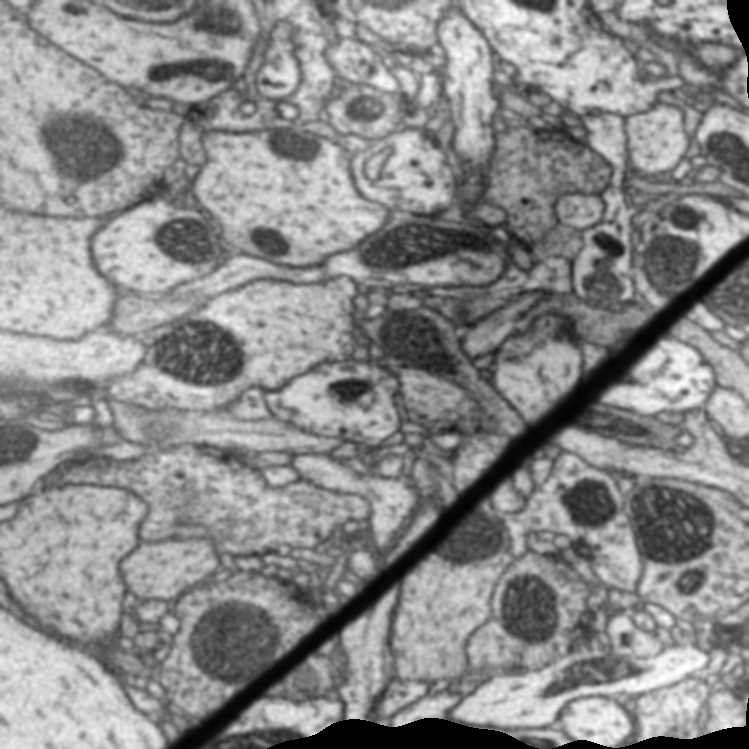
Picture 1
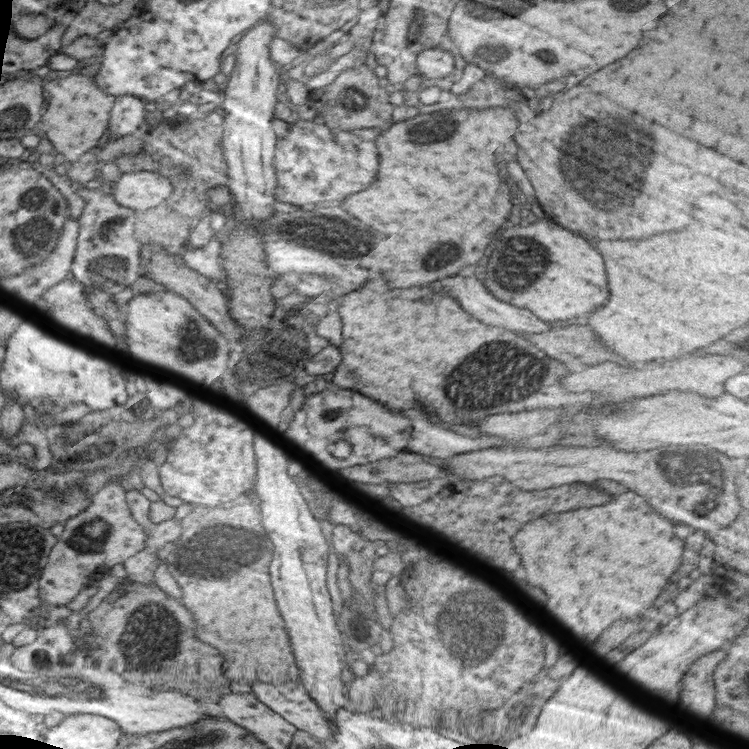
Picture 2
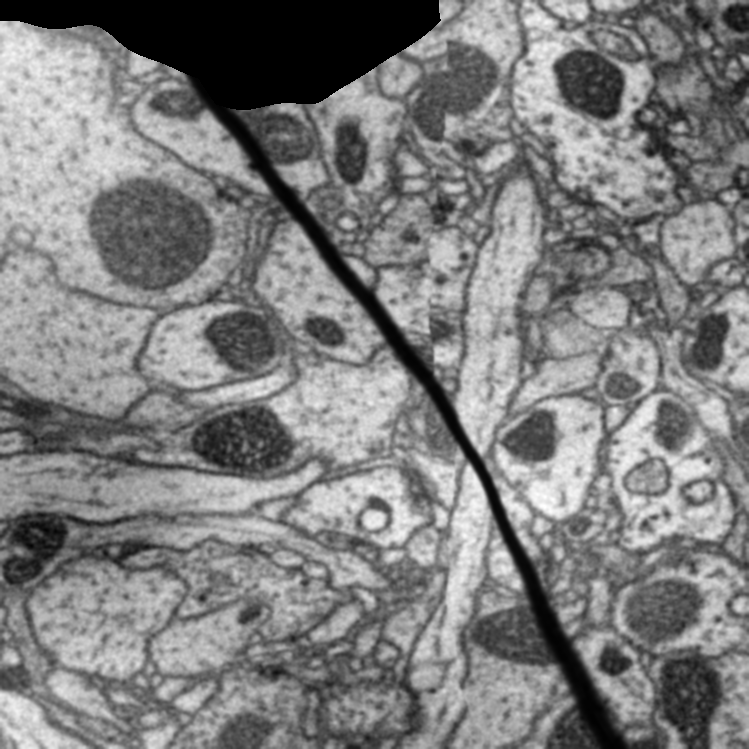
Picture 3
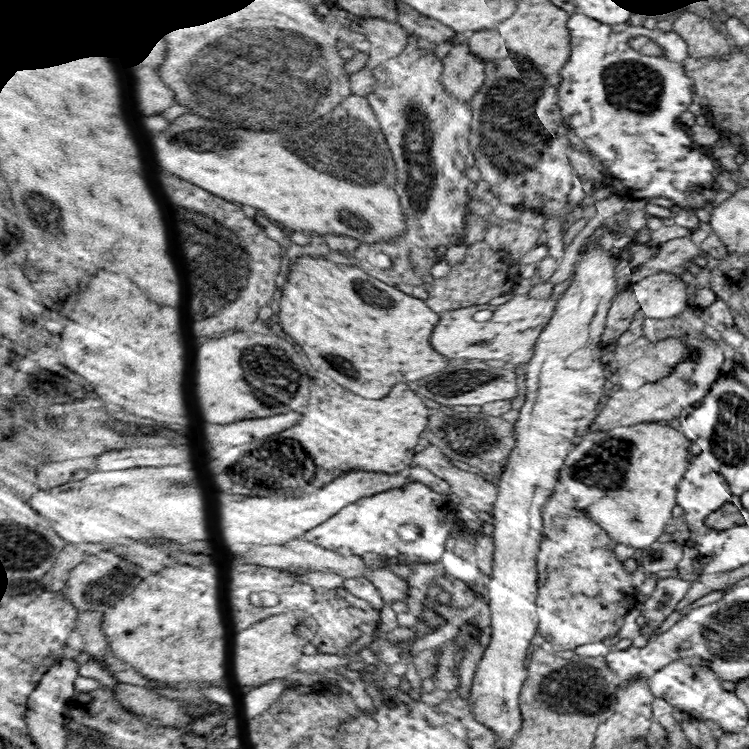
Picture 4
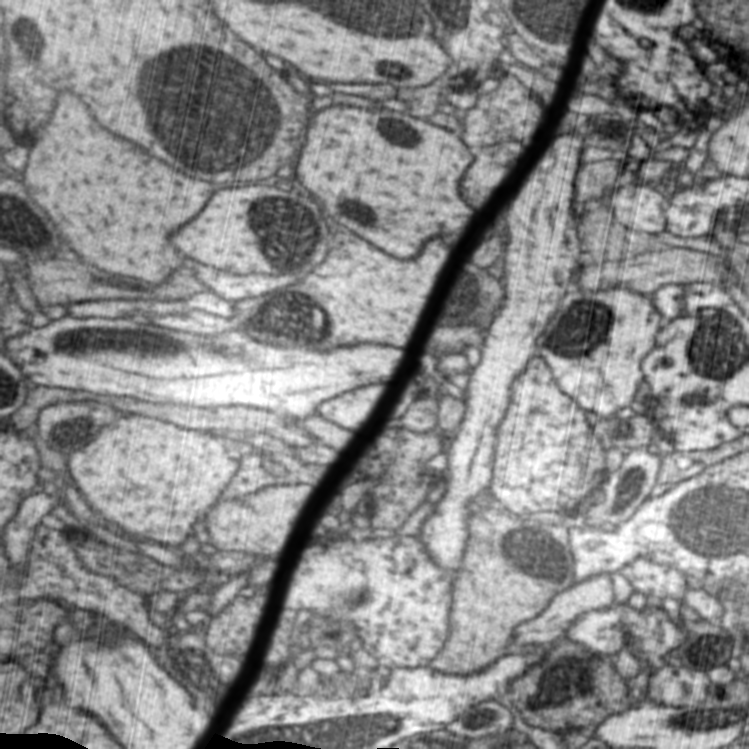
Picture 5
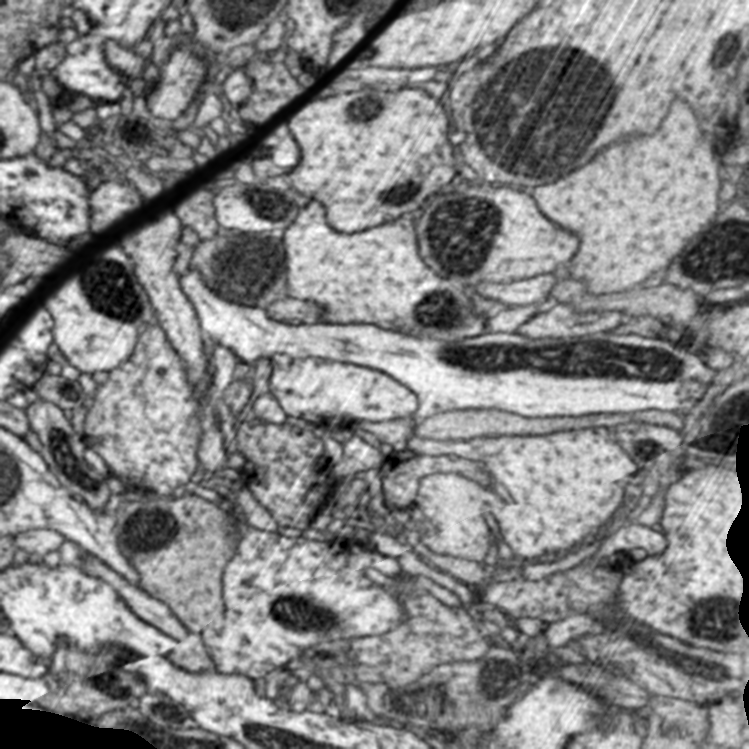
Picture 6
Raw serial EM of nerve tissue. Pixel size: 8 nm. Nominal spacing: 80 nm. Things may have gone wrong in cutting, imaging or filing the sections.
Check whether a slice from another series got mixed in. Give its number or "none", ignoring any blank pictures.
none

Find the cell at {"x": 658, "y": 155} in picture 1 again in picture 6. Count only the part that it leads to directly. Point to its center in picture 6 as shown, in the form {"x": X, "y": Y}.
{"x": 4, "y": 125}

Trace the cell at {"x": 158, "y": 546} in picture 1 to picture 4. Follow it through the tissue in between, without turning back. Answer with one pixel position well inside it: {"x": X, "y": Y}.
{"x": 263, "y": 654}

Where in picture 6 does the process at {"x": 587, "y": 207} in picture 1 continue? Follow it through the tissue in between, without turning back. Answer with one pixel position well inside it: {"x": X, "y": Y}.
{"x": 111, "y": 208}

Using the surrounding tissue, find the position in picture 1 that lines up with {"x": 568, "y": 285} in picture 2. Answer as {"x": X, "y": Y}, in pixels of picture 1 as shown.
{"x": 130, "y": 260}

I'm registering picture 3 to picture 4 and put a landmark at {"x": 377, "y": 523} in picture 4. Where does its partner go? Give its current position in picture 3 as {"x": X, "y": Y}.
{"x": 343, "y": 508}

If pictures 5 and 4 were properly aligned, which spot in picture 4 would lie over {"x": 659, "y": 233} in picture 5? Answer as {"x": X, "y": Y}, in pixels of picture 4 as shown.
{"x": 671, "y": 315}

